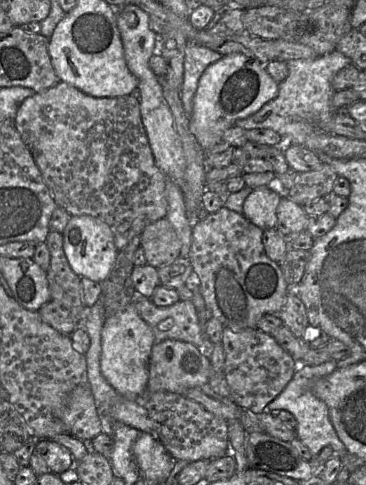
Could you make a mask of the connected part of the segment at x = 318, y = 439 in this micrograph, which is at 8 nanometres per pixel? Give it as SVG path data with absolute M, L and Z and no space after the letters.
M330 360L320 365L306 365L303 361L296 361L296 371L283 391L273 399L266 407L266 412L285 410L290 412L296 419L296 436L309 449L313 457L324 447L330 447L333 454L341 457L345 453L344 444L339 439L329 418L329 410L326 404L312 393L313 383L316 379L327 376L337 369L336 360Z

